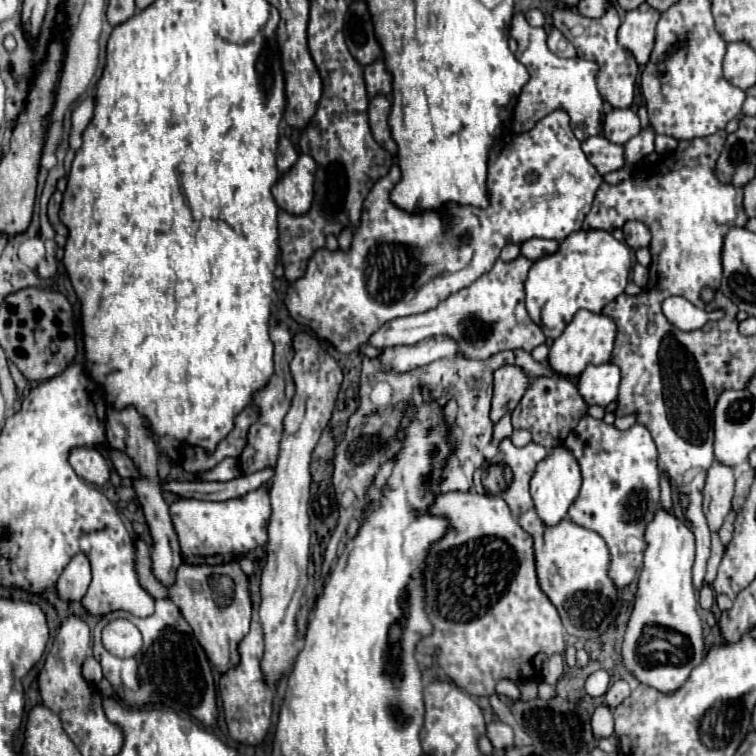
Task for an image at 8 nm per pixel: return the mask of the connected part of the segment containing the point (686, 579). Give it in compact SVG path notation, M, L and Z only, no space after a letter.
M660 508L646 528L644 564L638 576L634 610L622 642L622 658L630 676L664 694L676 692L704 658L702 620L696 612L698 598L692 584L692 564L692 532L676 516Z

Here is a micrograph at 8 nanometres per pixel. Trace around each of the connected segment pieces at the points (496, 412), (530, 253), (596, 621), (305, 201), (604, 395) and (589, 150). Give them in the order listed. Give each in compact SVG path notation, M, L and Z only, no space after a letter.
M502 366L494 372L494 396L490 420L496 424L504 414L512 412L526 392L528 378L518 366Z
M530 238L526 242L520 244L520 254L526 256L528 260L538 260L546 254L552 254L558 250L558 242L556 240L546 240L546 238Z
M534 508L520 516L520 526L534 540L534 558L540 590L556 606L570 634L590 640L600 636L618 616L618 590L608 578L610 552L606 542L592 530L564 518L556 526L546 526Z
M300 154L296 164L288 172L280 174L276 184L272 186L272 194L282 210L290 214L306 214L306 210L310 210L314 194L314 170L316 162L308 154Z
M606 362L600 366L586 366L578 380L578 392L588 406L596 404L606 408L616 400L620 386L620 368Z
M604 136L586 138L582 142L582 152L602 176L624 166L624 148L608 142Z

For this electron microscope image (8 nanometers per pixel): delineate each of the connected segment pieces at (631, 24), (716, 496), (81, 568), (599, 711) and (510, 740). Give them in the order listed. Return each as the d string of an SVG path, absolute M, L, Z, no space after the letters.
M644 2L636 10L626 12L620 24L618 42L634 54L638 64L646 64L650 58L650 50L654 48L654 30L658 18L660 12Z
M714 462L708 470L702 510L706 514L710 532L718 532L726 514L730 512L730 500L734 494L734 480L736 480L734 468L718 466L718 462Z
M76 554L56 582L60 600L80 600L90 586L90 562L84 554Z
M600 704L600 706L594 710L592 730L594 730L594 736L596 736L596 738L612 736L612 732L614 732L614 718L612 718L612 710L610 710L606 704Z
M490 722L486 724L486 736L490 738L492 746L498 748L498 750L504 750L506 746L512 746L514 744L514 734L512 734L512 728L508 724L502 724L502 722Z

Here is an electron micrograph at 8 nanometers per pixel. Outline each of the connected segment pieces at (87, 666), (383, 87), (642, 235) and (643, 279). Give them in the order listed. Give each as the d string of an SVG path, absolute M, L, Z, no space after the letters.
M88 656L88 658L84 660L82 674L84 674L84 678L86 678L90 684L98 684L98 682L102 680L102 668L100 668L100 664L98 664L92 656Z
M382 60L374 62L374 66L364 68L364 80L366 80L366 90L368 90L370 98L374 98L378 94L388 96L392 92L390 74L386 72L386 66Z
M626 222L622 230L624 230L624 240L630 248L638 250L650 244L650 230L642 222Z
M636 262L632 268L632 281L641 288L644 288L647 282L647 276L648 268Z

